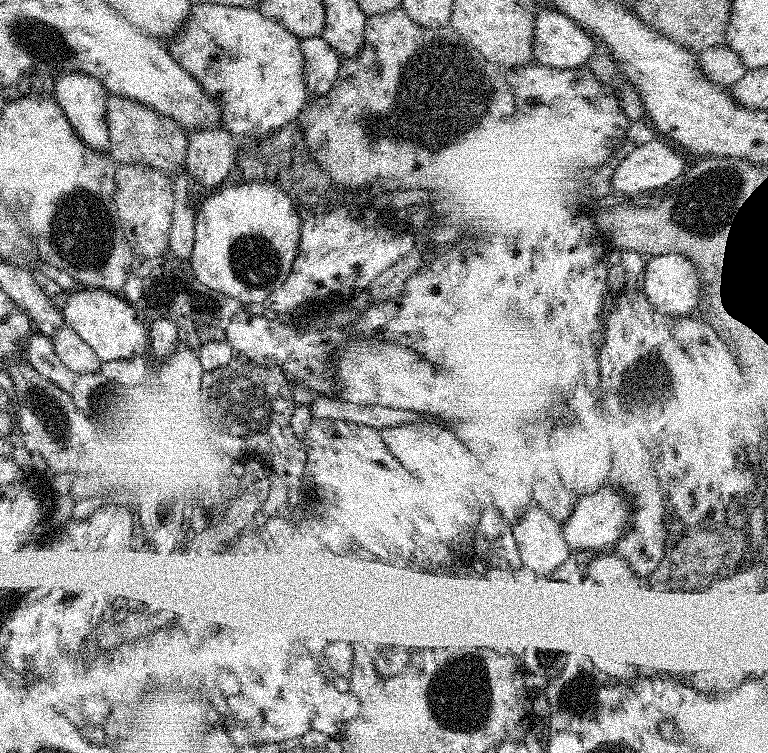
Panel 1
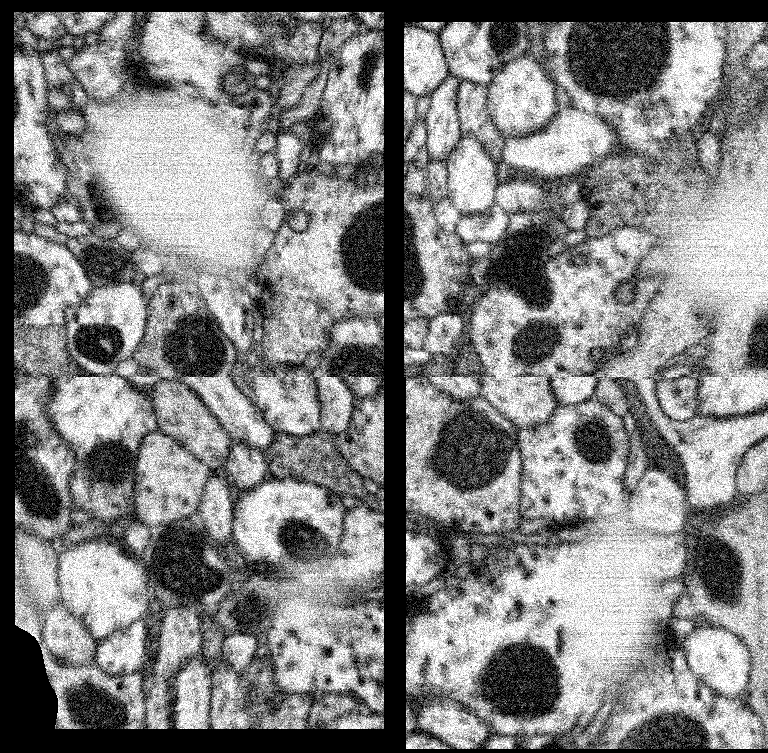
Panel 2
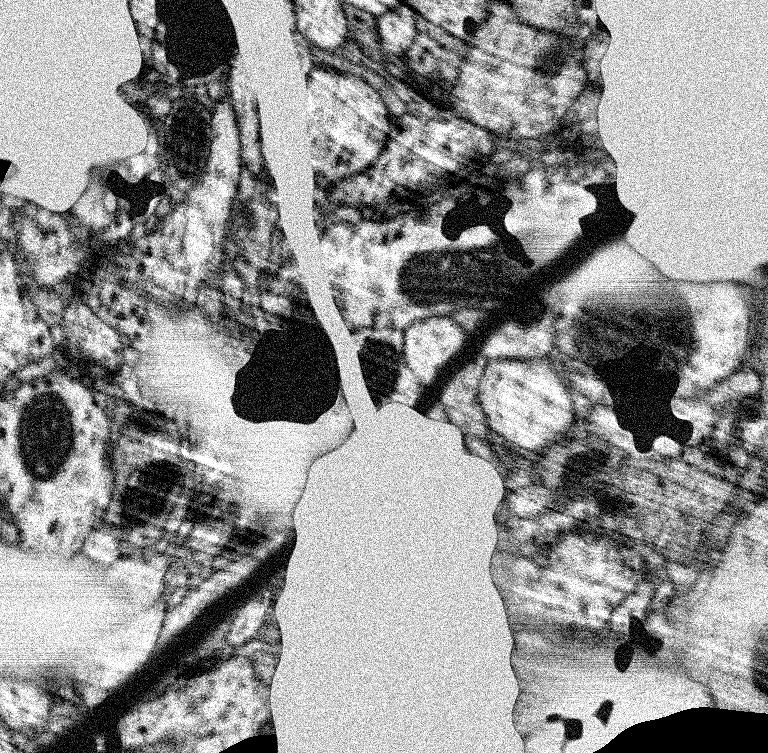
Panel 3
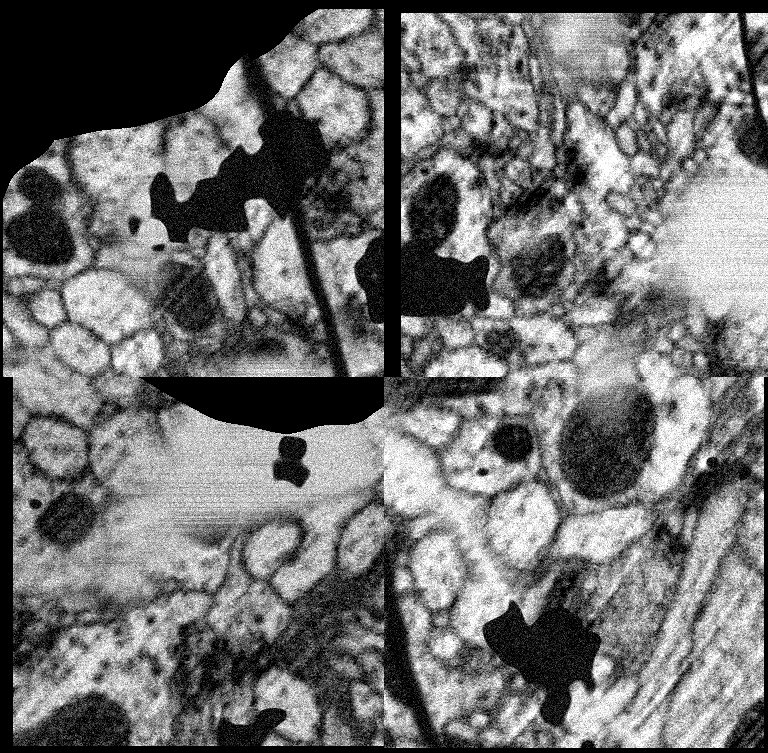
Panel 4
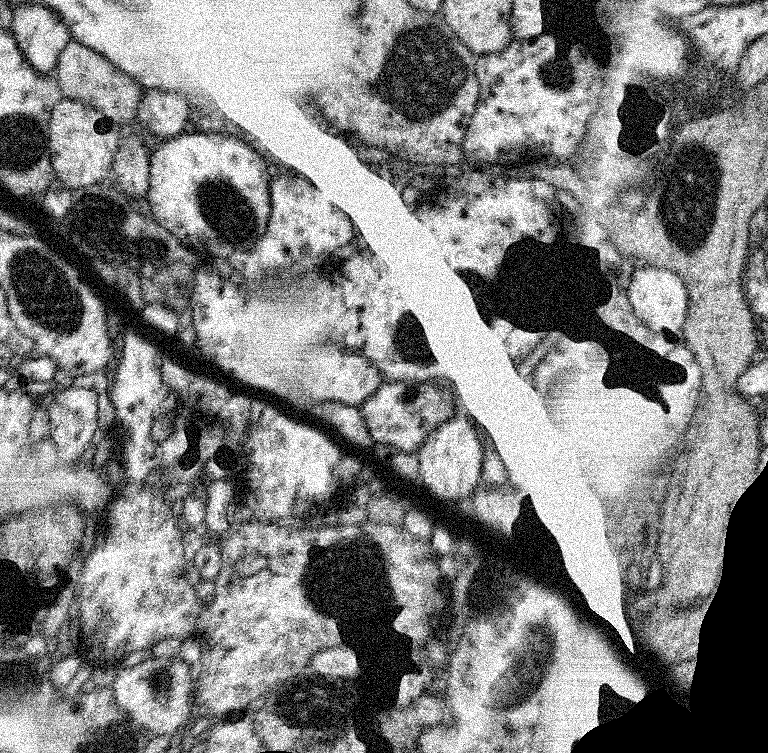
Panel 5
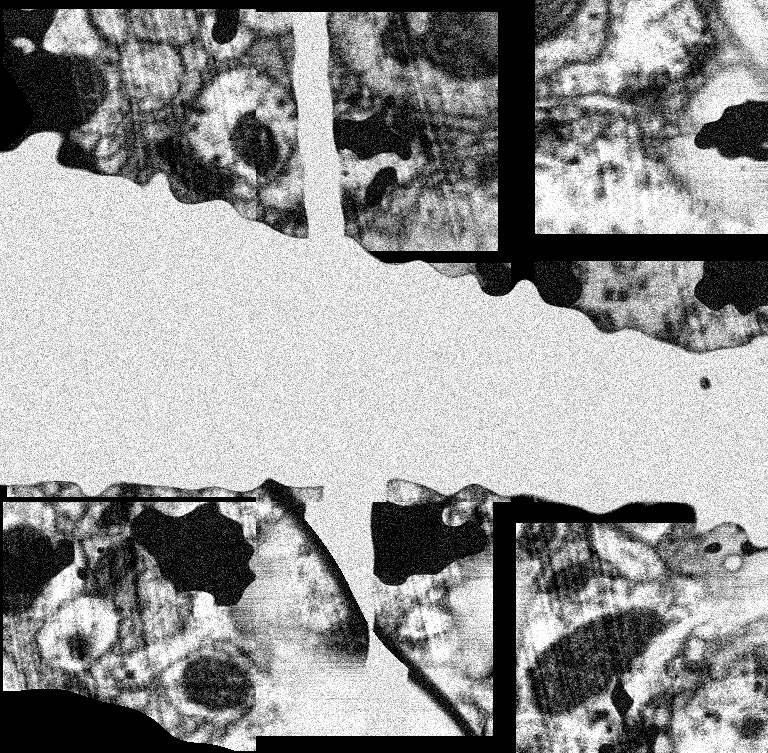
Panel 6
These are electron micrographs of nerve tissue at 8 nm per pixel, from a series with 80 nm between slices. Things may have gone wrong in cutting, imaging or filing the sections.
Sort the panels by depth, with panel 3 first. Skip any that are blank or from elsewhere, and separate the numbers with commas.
3, 4, 2, 5, 1, 6

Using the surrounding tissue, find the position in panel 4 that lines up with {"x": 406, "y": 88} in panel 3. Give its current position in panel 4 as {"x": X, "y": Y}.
{"x": 317, "y": 211}

